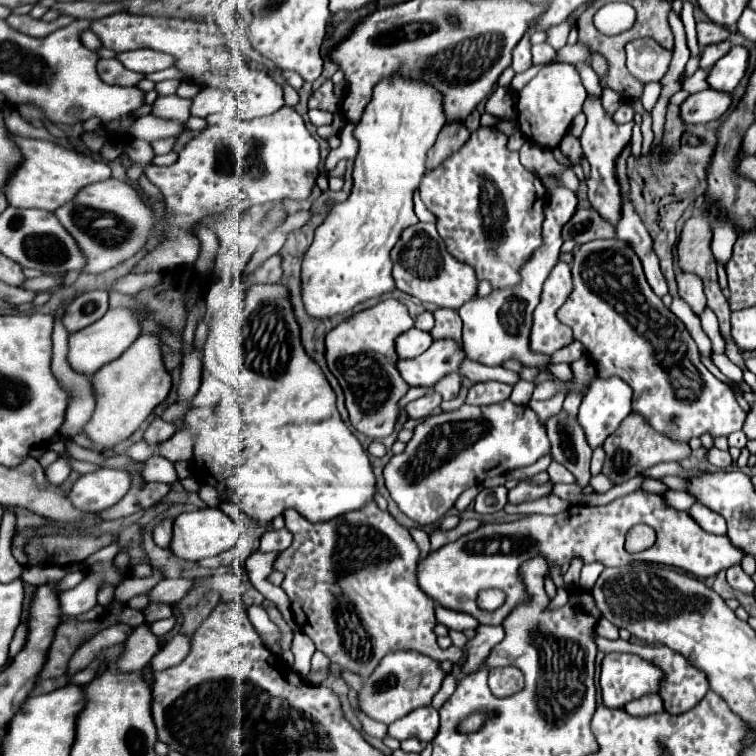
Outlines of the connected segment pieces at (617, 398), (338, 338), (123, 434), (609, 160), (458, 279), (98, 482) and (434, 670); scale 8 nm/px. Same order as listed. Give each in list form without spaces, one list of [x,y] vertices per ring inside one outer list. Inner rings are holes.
[[[596,377],[592,381],[590,389],[584,393],[580,413],[578,413],[578,421],[580,421],[582,429],[586,431],[588,445],[592,449],[600,447],[604,443],[604,439],[618,429],[618,425],[630,411],[632,411],[632,389],[628,387],[628,383],[624,383],[624,379],[620,379],[620,377],[608,377],[608,379]]]
[[[386,299],[372,309],[352,315],[326,335],[326,365],[344,391],[350,423],[366,437],[382,439],[394,431],[400,399],[410,389],[396,369],[396,337],[414,327],[406,305]]]
[[[152,333],[140,335],[116,361],[110,361],[94,373],[94,387],[100,397],[84,433],[102,449],[110,449],[112,445],[128,439],[172,389],[172,377],[162,359],[160,337]]]
[[[588,95],[582,107],[582,113],[586,115],[588,123],[584,127],[584,133],[580,137],[584,155],[592,167],[592,177],[586,179],[588,185],[588,199],[590,205],[596,207],[596,211],[600,211],[600,215],[604,215],[604,219],[608,219],[610,223],[616,225],[616,221],[620,219],[620,205],[622,205],[622,197],[620,197],[620,185],[616,179],[616,159],[622,153],[622,149],[628,145],[630,137],[632,137],[632,127],[634,123],[616,123],[612,119],[612,115],[608,115],[602,107],[600,97],[592,97]]]
[[[418,221],[418,223],[414,223],[412,227],[406,227],[406,229],[402,231],[402,235],[400,235],[400,243],[396,243],[396,245],[392,247],[390,259],[392,259],[392,265],[394,265],[394,267],[392,267],[392,277],[394,277],[396,287],[398,287],[400,291],[404,291],[404,293],[408,293],[408,295],[424,301],[424,303],[434,303],[436,307],[460,309],[466,301],[470,301],[470,299],[476,295],[476,285],[478,285],[478,281],[476,281],[474,269],[468,267],[468,265],[464,265],[464,263],[460,263],[458,259],[454,259],[454,257],[446,251],[446,247],[444,247],[444,243],[442,243],[442,239],[440,239],[434,223],[420,223],[420,221]]]
[[[102,467],[94,473],[82,475],[72,491],[70,501],[76,509],[86,513],[100,513],[112,505],[116,505],[130,489],[132,475],[122,469]]]
[[[416,651],[388,653],[380,661],[380,667],[376,667],[376,671],[372,671],[372,675],[364,681],[362,689],[358,691],[358,709],[364,715],[368,715],[370,719],[390,725],[392,721],[408,715],[410,711],[430,705],[432,697],[438,693],[438,689],[442,685],[444,675],[446,673],[438,667],[438,661],[434,661],[426,655],[420,655]],[[416,677],[418,677],[418,683],[416,683]]]

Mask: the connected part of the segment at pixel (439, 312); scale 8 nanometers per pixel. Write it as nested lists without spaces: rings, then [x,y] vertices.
[[[436,309],[434,311],[436,325],[430,331],[434,339],[456,339],[462,341],[462,319],[458,311],[448,311],[448,309]]]

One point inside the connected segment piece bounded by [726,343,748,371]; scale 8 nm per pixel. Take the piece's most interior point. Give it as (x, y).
(732, 351)

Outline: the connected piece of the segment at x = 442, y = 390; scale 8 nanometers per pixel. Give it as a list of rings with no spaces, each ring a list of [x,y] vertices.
[[[452,373],[452,375],[444,377],[444,379],[440,379],[440,381],[434,385],[434,389],[442,395],[444,401],[448,401],[448,399],[452,399],[452,397],[458,395],[460,383],[462,383],[462,377],[460,377],[458,373]]]

